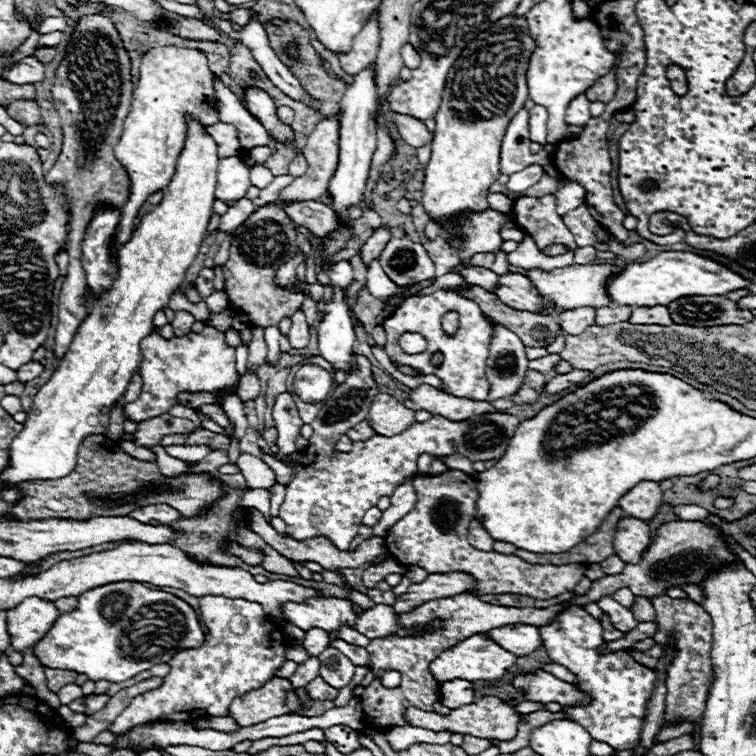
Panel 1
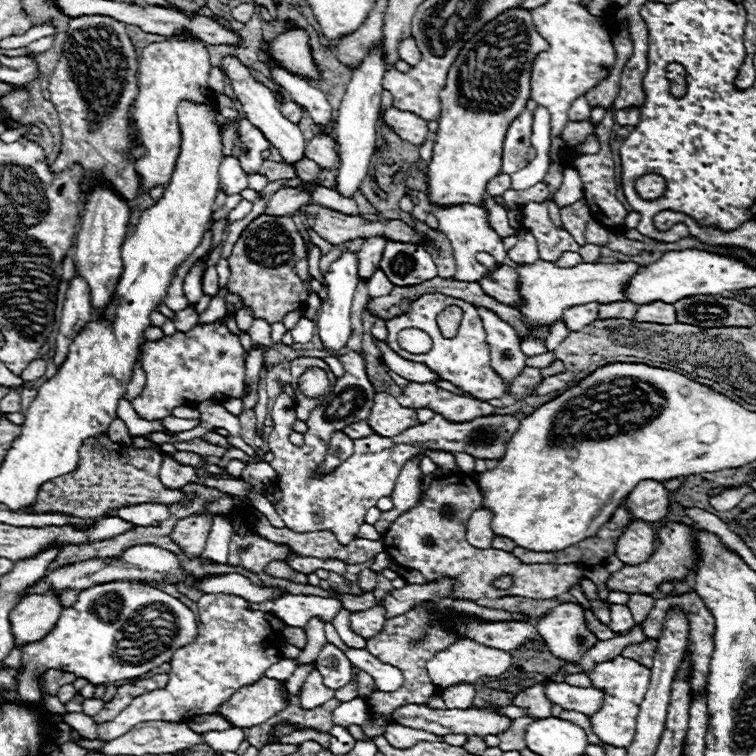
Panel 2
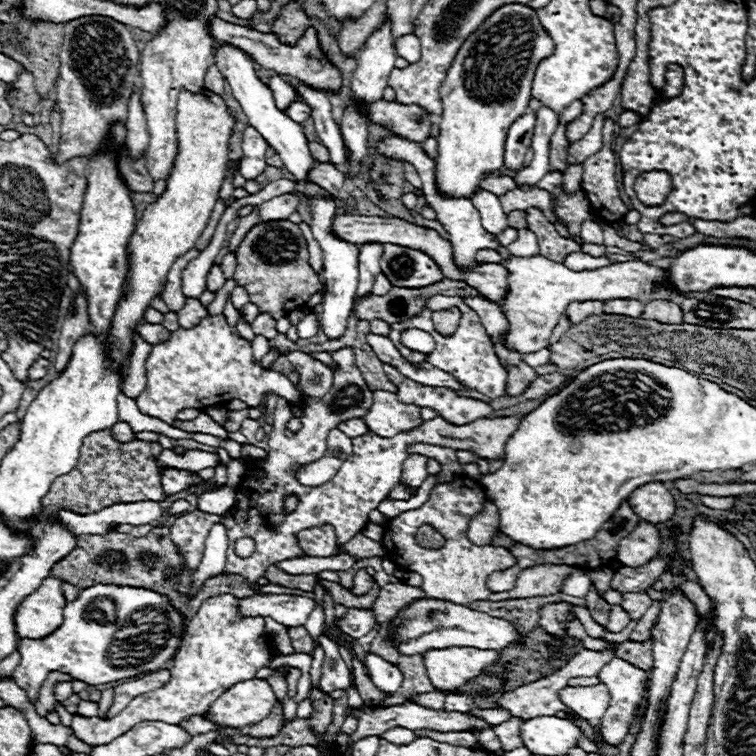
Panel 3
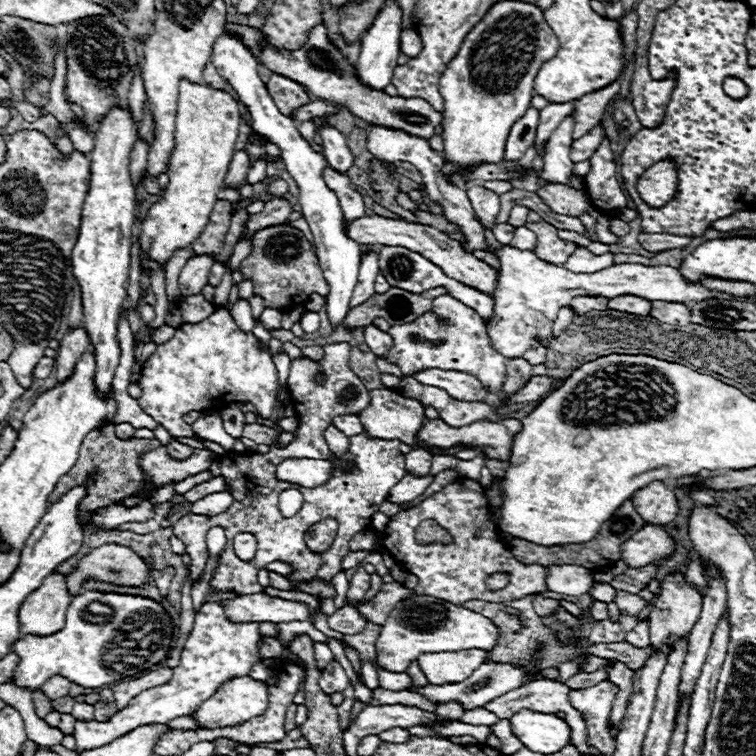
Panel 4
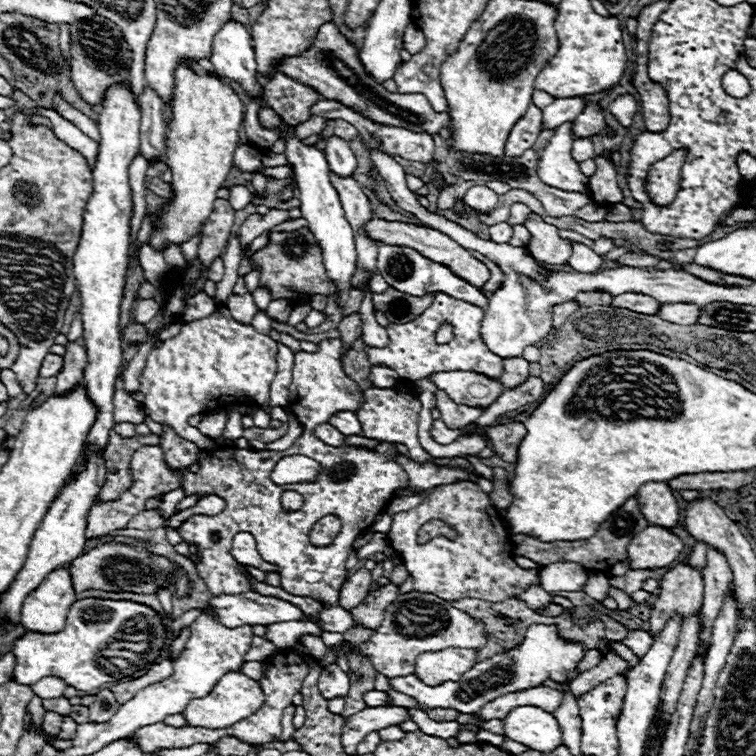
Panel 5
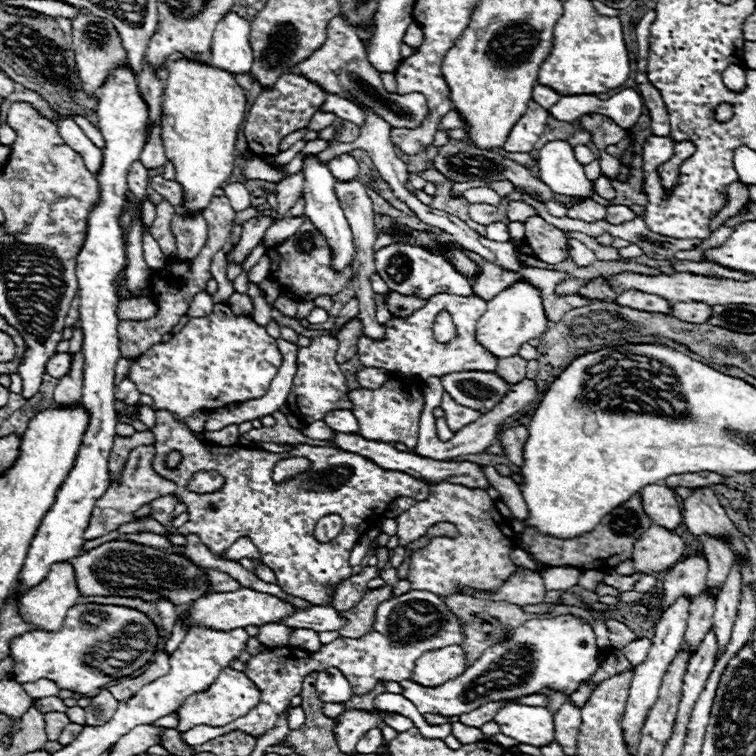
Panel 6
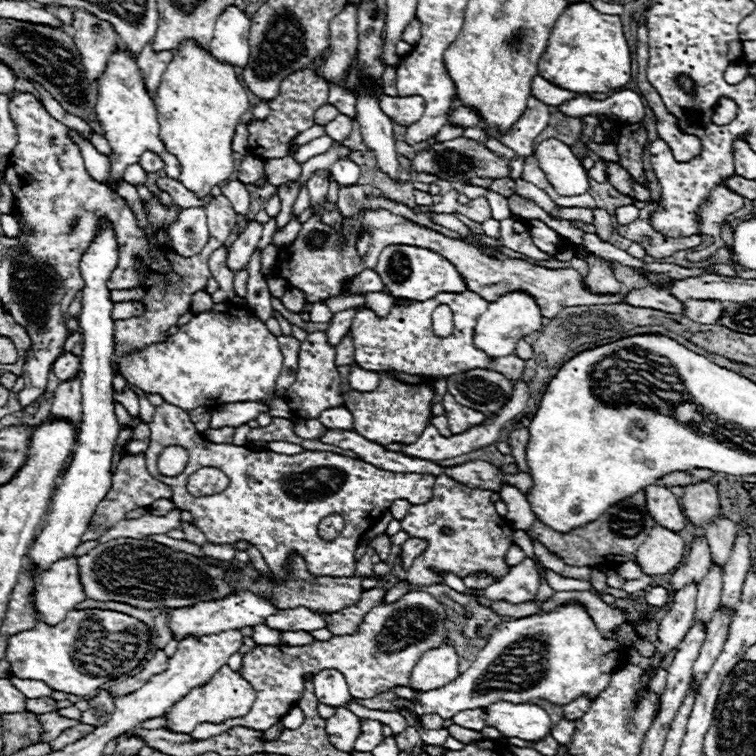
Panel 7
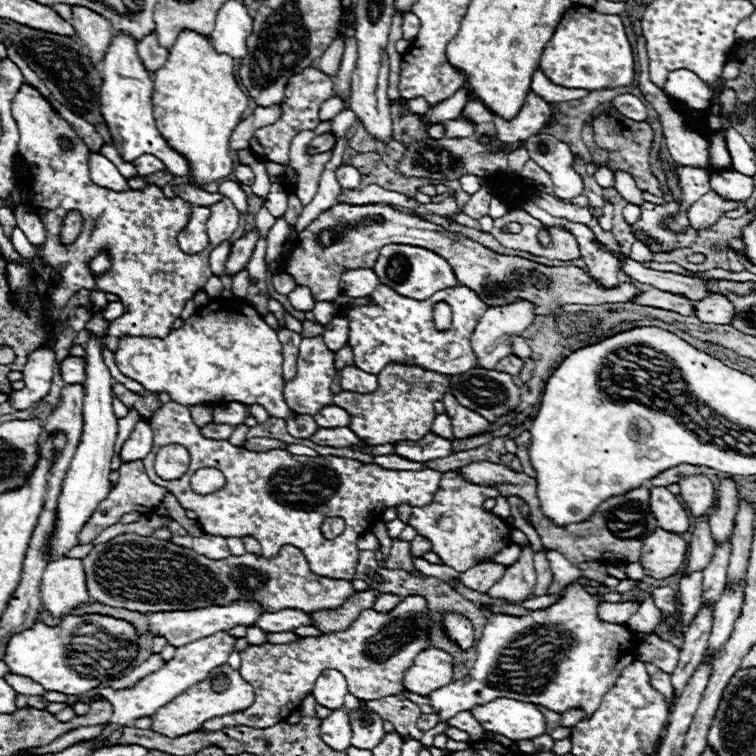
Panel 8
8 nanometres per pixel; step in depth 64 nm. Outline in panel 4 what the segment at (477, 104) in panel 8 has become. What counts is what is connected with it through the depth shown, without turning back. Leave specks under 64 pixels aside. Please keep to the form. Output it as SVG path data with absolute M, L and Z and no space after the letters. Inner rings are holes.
M226 24L228 32L234 32L238 36L242 36L242 40L246 40L246 44L252 48L254 56L258 56L258 60L272 72L282 72L282 76L290 76L292 80L298 80L300 84L306 84L306 88L310 88L310 94L328 102L336 102L346 106L354 116L370 122L370 124L378 124L378 126L388 126L388 128L396 128L396 130L404 130L408 134L414 136L422 136L422 138L430 138L434 136L436 126L442 124L442 112L436 112L424 98L402 98L402 96L388 96L384 90L372 90L370 86L366 86L358 74L356 68L348 62L348 58L330 42L328 38L328 30L326 26L318 24L312 32L310 32L310 40L294 52L286 52L286 50L276 50L276 48L260 48L258 40L260 40L260 32L256 28L250 26L238 26L238 24Z

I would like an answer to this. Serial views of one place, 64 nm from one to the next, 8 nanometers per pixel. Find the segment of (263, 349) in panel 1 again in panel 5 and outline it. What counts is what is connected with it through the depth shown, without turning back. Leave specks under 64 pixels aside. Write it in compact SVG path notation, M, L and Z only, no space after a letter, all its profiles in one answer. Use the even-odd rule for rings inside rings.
M272 300L270 306L266 308L266 312L268 312L270 318L276 318L278 322L286 322L292 314L292 308L294 306L288 300Z

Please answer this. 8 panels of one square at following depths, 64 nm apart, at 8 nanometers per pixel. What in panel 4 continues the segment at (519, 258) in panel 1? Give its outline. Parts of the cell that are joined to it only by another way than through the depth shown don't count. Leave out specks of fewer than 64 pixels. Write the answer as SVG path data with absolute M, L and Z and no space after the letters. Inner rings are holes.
M520 226L520 228L516 228L510 246L518 248L518 250L530 250L530 248L534 248L534 242L536 242L534 234L526 226ZM578 246L576 252L568 258L566 268L570 272L598 272L598 270L604 270L612 264L614 264L614 254L612 252L596 256L586 246Z

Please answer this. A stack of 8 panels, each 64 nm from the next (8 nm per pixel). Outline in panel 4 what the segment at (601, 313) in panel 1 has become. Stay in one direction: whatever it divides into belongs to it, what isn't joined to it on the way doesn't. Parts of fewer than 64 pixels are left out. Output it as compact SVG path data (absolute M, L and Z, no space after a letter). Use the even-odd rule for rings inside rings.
M618 296L618 298L612 298L608 302L608 308L614 308L614 310L622 310L622 312L634 312L634 314L640 314L640 316L646 316L650 314L650 306L652 302L646 300L646 298L640 298L640 296Z

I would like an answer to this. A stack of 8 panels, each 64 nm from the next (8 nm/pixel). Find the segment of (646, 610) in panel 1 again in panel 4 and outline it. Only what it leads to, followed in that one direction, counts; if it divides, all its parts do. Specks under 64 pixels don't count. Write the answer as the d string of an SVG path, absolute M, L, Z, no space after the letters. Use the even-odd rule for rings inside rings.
M616 590L616 600L614 602L618 604L618 610L622 614L628 614L628 616L636 616L644 606L648 606L648 602L642 600L640 596L628 594L628 592L618 592L618 590Z

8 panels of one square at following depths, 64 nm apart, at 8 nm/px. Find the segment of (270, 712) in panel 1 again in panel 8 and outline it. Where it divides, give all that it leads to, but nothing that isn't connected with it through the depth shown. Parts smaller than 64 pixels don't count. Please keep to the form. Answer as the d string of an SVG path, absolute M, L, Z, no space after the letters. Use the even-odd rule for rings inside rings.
M222 664L222 666L214 668L214 672L206 680L190 686L186 692L182 692L182 696L174 698L170 704L162 706L154 716L150 716L152 718L150 730L158 732L162 736L168 736L168 738L178 738L178 736L196 732L210 718L248 708L252 704L252 700L254 700L254 688L240 676L238 670L230 668L228 664ZM218 682L220 682L222 690L216 690Z

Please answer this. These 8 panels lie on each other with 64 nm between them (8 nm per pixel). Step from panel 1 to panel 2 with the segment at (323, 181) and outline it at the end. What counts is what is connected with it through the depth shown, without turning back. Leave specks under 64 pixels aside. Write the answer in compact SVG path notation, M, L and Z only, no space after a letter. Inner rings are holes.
M320 132L316 138L312 138L306 144L306 158L314 160L316 164L322 164L324 168L336 168L338 166L338 156L336 156L334 140ZM284 188L284 190L278 190L270 198L270 202L266 206L266 214L270 214L270 216L292 216L308 200L310 200L310 194L302 192L300 188Z

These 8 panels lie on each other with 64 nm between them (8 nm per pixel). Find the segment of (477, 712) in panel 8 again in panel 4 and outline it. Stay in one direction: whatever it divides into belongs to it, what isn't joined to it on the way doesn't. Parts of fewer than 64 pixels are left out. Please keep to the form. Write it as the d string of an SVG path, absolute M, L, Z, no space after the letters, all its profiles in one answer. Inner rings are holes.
M518 710L510 718L512 734L532 752L554 754L570 744L570 726L556 714Z

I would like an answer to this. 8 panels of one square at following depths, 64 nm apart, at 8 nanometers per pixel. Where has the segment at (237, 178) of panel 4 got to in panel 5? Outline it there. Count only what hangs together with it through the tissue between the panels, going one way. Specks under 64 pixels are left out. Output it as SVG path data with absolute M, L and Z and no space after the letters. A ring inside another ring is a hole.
M251 145L238 146L234 153L233 166L242 172L254 172L258 166L262 165L262 155Z

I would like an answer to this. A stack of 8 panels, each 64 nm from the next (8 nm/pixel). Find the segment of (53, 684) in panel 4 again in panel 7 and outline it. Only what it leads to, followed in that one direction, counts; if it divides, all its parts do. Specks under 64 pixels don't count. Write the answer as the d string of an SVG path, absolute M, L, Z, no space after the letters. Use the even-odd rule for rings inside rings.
M10 676L8 678L26 698L44 698L44 696L50 696L54 690L52 688L46 688L46 684L42 684L40 680L18 680L16 676Z

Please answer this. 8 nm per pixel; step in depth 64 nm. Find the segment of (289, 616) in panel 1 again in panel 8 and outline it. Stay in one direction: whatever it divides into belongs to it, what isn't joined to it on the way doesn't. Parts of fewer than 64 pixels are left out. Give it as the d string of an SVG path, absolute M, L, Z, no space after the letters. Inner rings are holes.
M234 602L228 606L208 606L208 608L200 608L196 612L182 612L182 610L154 612L154 614L148 614L148 632L150 632L150 636L164 636L170 646L178 648L192 640L210 636L214 632L230 630L234 626L250 626L250 624L254 624L254 620L260 614L262 614L262 608L258 604L246 604L246 602Z

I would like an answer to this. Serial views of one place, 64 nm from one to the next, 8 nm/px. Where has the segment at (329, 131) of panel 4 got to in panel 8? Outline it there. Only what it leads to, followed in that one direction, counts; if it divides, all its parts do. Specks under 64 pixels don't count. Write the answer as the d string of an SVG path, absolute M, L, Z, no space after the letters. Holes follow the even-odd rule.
M340 166L336 170L336 178L340 182L340 186L346 190L346 188L358 188L360 186L360 172L352 166Z

